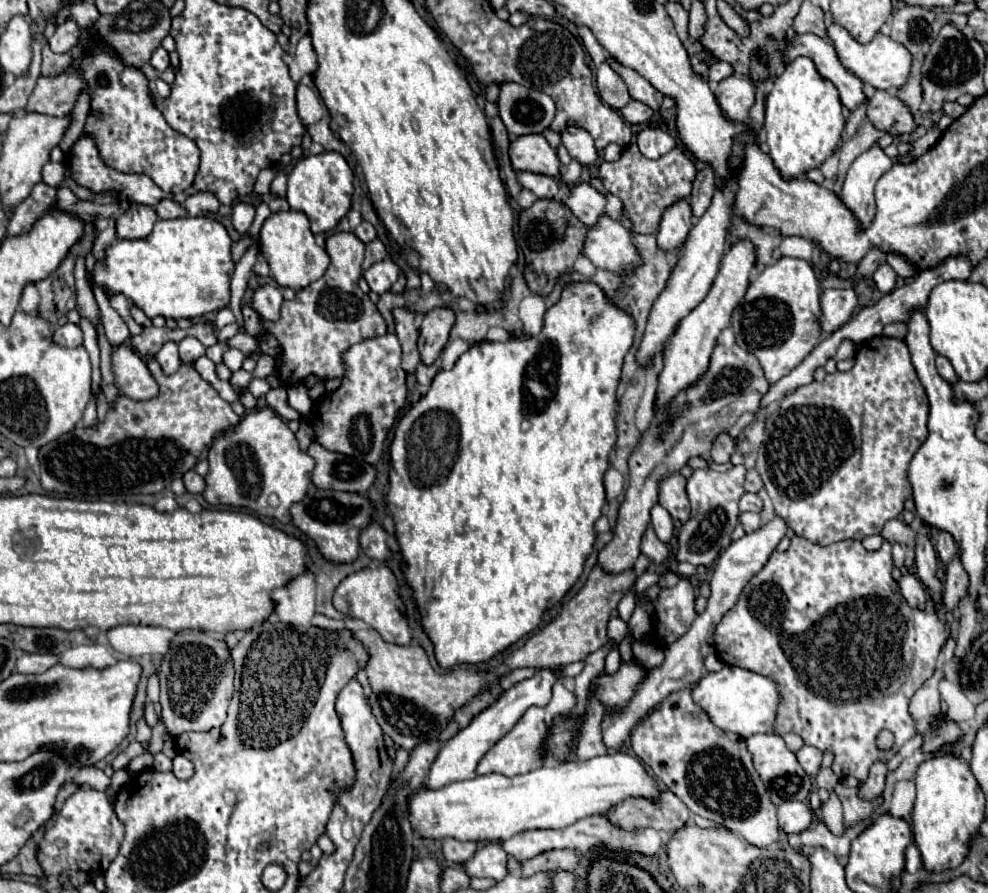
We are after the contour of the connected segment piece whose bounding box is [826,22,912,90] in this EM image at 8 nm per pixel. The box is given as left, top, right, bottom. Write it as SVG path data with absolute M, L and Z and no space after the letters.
M830 22L826 30L828 30L828 38L836 48L838 60L844 64L844 68L848 68L848 72L858 76L862 82L870 82L874 88L880 88L880 90L898 90L906 84L912 56L902 44L890 40L884 34L876 34L868 44L860 44L836 22Z

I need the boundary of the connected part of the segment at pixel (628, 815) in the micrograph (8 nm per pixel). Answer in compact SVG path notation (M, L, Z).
M664 790L660 804L644 798L628 798L608 812L608 820L624 830L656 828L674 832L690 820L690 810L676 794Z

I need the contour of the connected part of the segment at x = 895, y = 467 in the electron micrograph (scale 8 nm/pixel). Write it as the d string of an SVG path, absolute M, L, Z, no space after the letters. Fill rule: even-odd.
M888 336L872 338L856 350L854 360L848 372L826 374L822 382L814 380L796 388L794 394L788 394L778 408L770 412L766 436L756 456L756 470L772 498L776 514L782 516L798 536L824 546L846 538L864 540L866 536L880 534L888 520L900 516L904 500L912 496L908 464L928 436L926 420L930 406L906 342Z

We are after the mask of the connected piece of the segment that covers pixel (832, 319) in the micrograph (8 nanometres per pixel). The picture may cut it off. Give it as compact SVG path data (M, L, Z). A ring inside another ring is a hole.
M824 290L820 304L822 304L820 324L826 334L846 324L852 318L854 308L858 306L854 290Z

